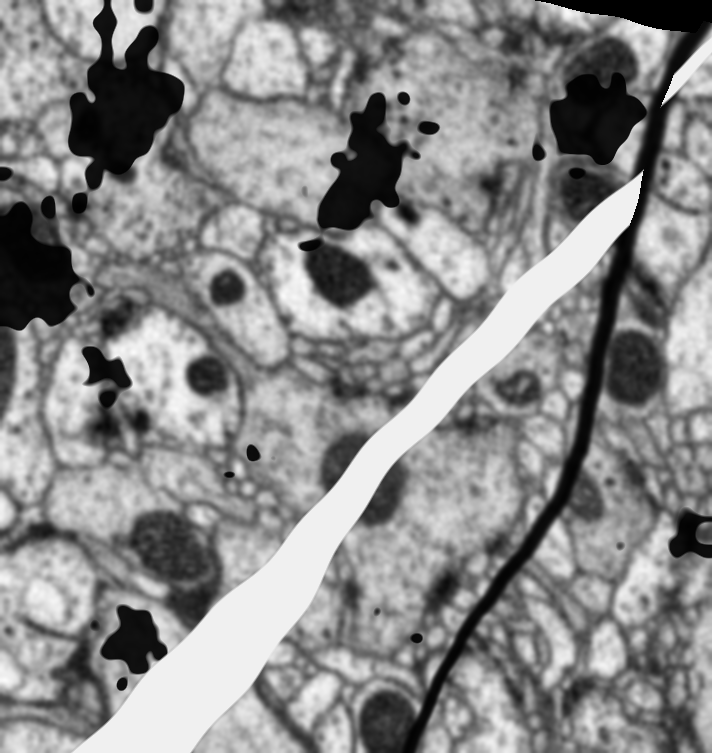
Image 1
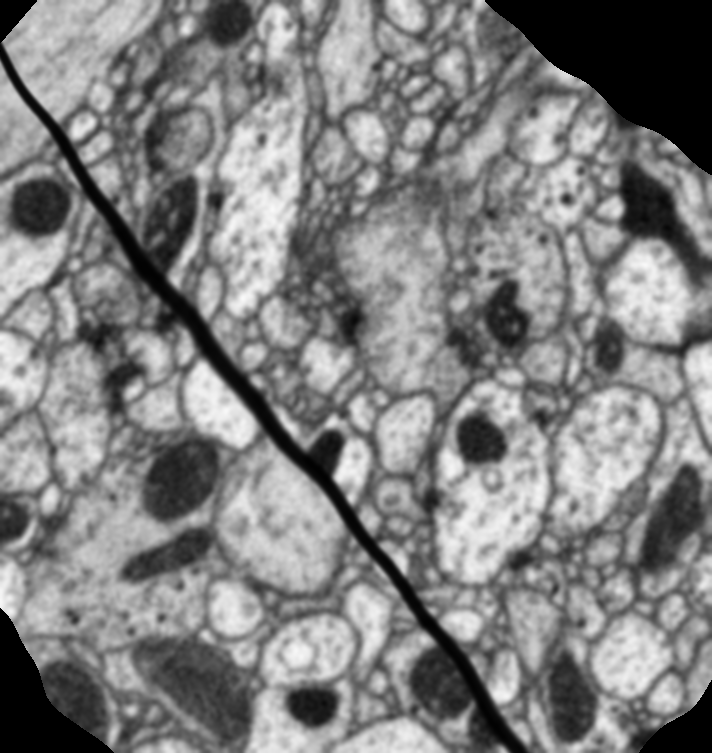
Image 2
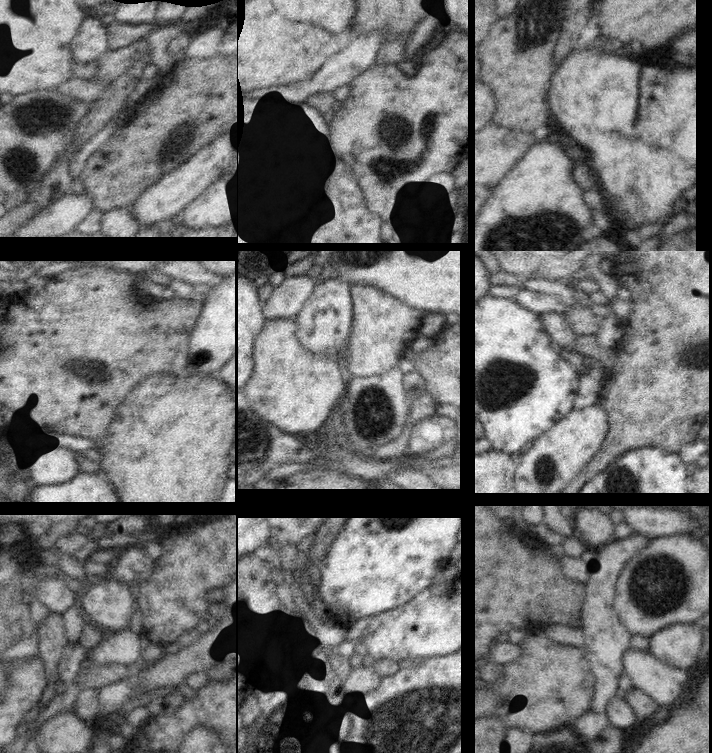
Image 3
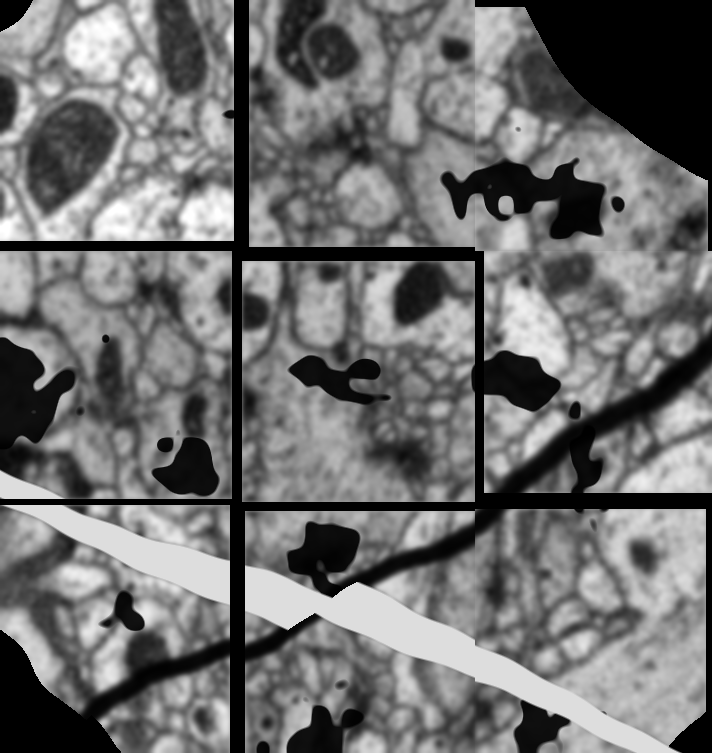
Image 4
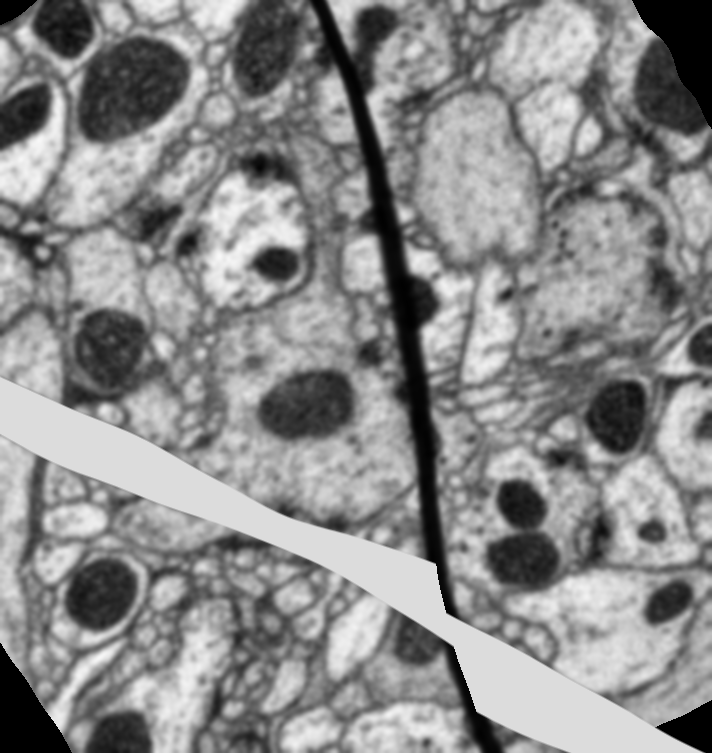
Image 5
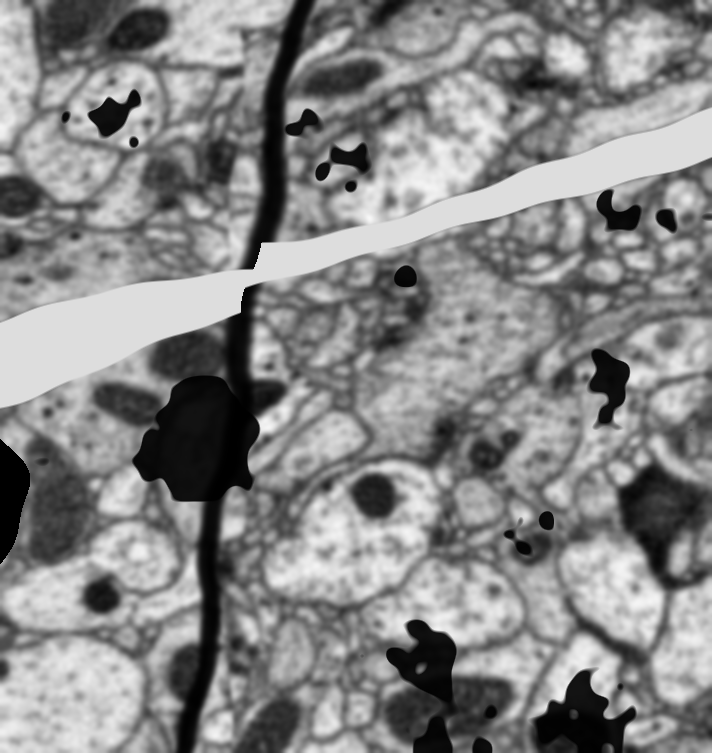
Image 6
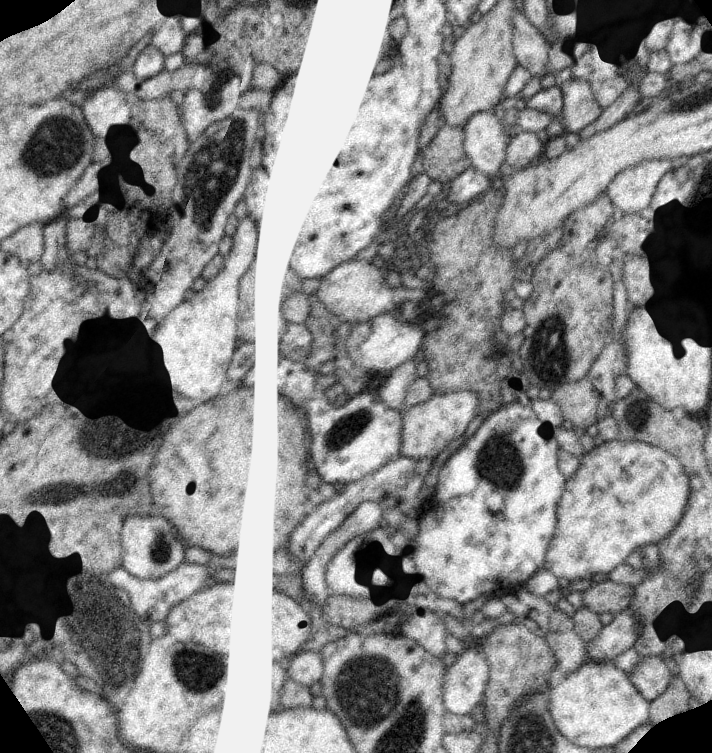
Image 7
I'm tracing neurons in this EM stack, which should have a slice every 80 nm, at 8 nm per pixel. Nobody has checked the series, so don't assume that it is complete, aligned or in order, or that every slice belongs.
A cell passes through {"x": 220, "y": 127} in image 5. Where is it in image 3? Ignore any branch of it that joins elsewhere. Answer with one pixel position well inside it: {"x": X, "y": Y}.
{"x": 360, "y": 680}

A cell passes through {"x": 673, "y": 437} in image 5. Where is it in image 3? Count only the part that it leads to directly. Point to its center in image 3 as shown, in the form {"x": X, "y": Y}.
{"x": 296, "y": 390}

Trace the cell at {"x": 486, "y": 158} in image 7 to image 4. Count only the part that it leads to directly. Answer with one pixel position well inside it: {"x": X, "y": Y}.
{"x": 310, "y": 679}

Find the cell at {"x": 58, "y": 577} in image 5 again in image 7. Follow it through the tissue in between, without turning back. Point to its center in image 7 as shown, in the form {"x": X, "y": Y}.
{"x": 674, "y": 189}

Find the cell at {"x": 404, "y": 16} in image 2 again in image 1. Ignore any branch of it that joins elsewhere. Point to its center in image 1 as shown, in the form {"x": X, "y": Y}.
{"x": 455, "y": 718}

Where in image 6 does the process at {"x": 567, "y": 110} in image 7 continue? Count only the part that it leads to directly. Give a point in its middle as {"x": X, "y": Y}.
{"x": 679, "y": 252}

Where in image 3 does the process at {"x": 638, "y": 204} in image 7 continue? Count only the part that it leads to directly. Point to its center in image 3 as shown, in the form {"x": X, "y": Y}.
{"x": 676, "y": 580}

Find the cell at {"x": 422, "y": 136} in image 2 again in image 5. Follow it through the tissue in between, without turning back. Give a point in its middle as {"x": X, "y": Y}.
{"x": 167, "y": 589}

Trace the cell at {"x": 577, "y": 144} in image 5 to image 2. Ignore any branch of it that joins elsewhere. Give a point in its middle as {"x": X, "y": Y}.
{"x": 235, "y": 610}

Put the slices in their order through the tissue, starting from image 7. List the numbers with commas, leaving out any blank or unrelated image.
7, 2, 6, 4, 3, 1, 5

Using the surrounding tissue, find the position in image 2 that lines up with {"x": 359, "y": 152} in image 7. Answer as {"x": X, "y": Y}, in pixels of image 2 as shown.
{"x": 252, "y": 183}

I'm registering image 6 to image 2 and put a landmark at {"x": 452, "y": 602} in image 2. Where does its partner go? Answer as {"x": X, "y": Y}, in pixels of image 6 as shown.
{"x": 246, "y": 595}

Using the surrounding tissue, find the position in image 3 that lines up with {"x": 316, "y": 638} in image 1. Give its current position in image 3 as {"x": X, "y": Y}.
{"x": 586, "y": 669}

